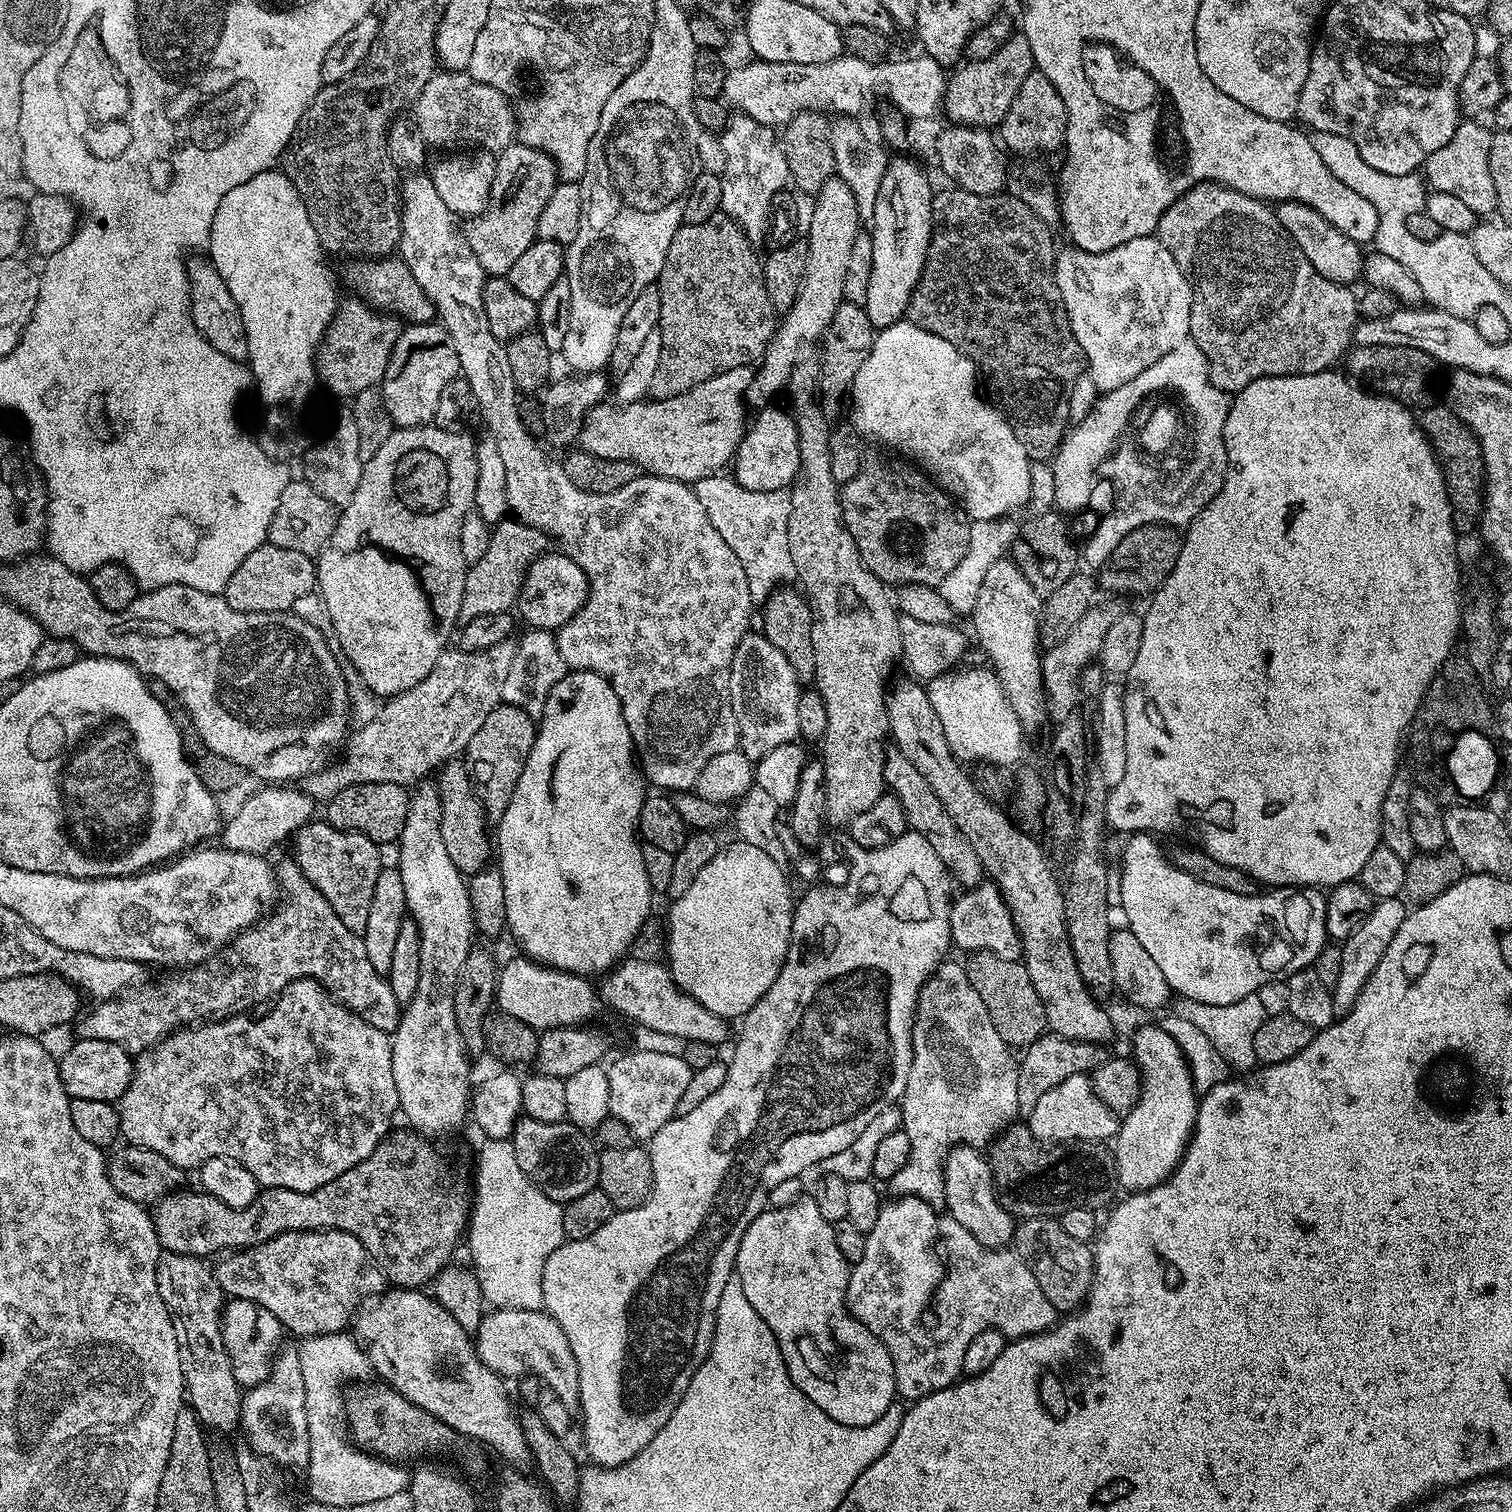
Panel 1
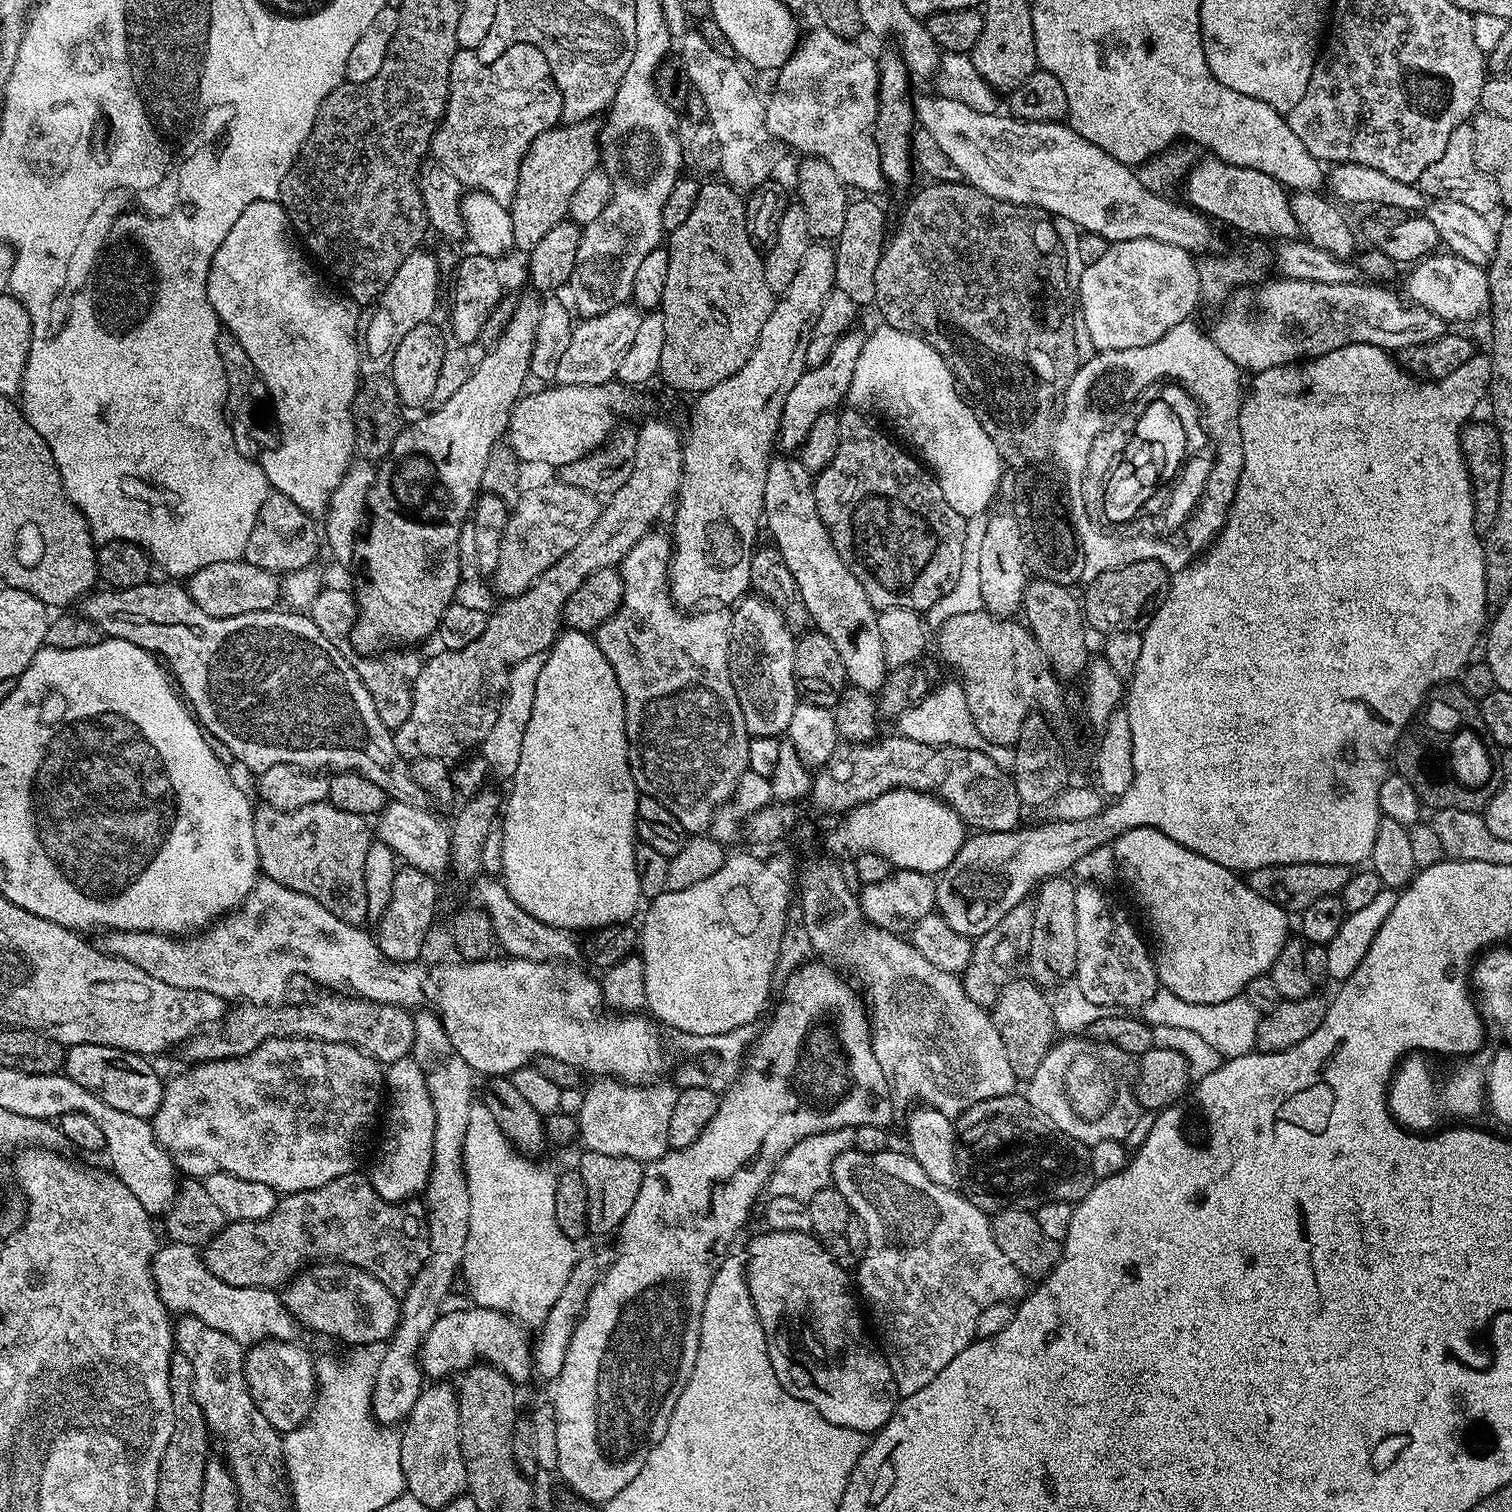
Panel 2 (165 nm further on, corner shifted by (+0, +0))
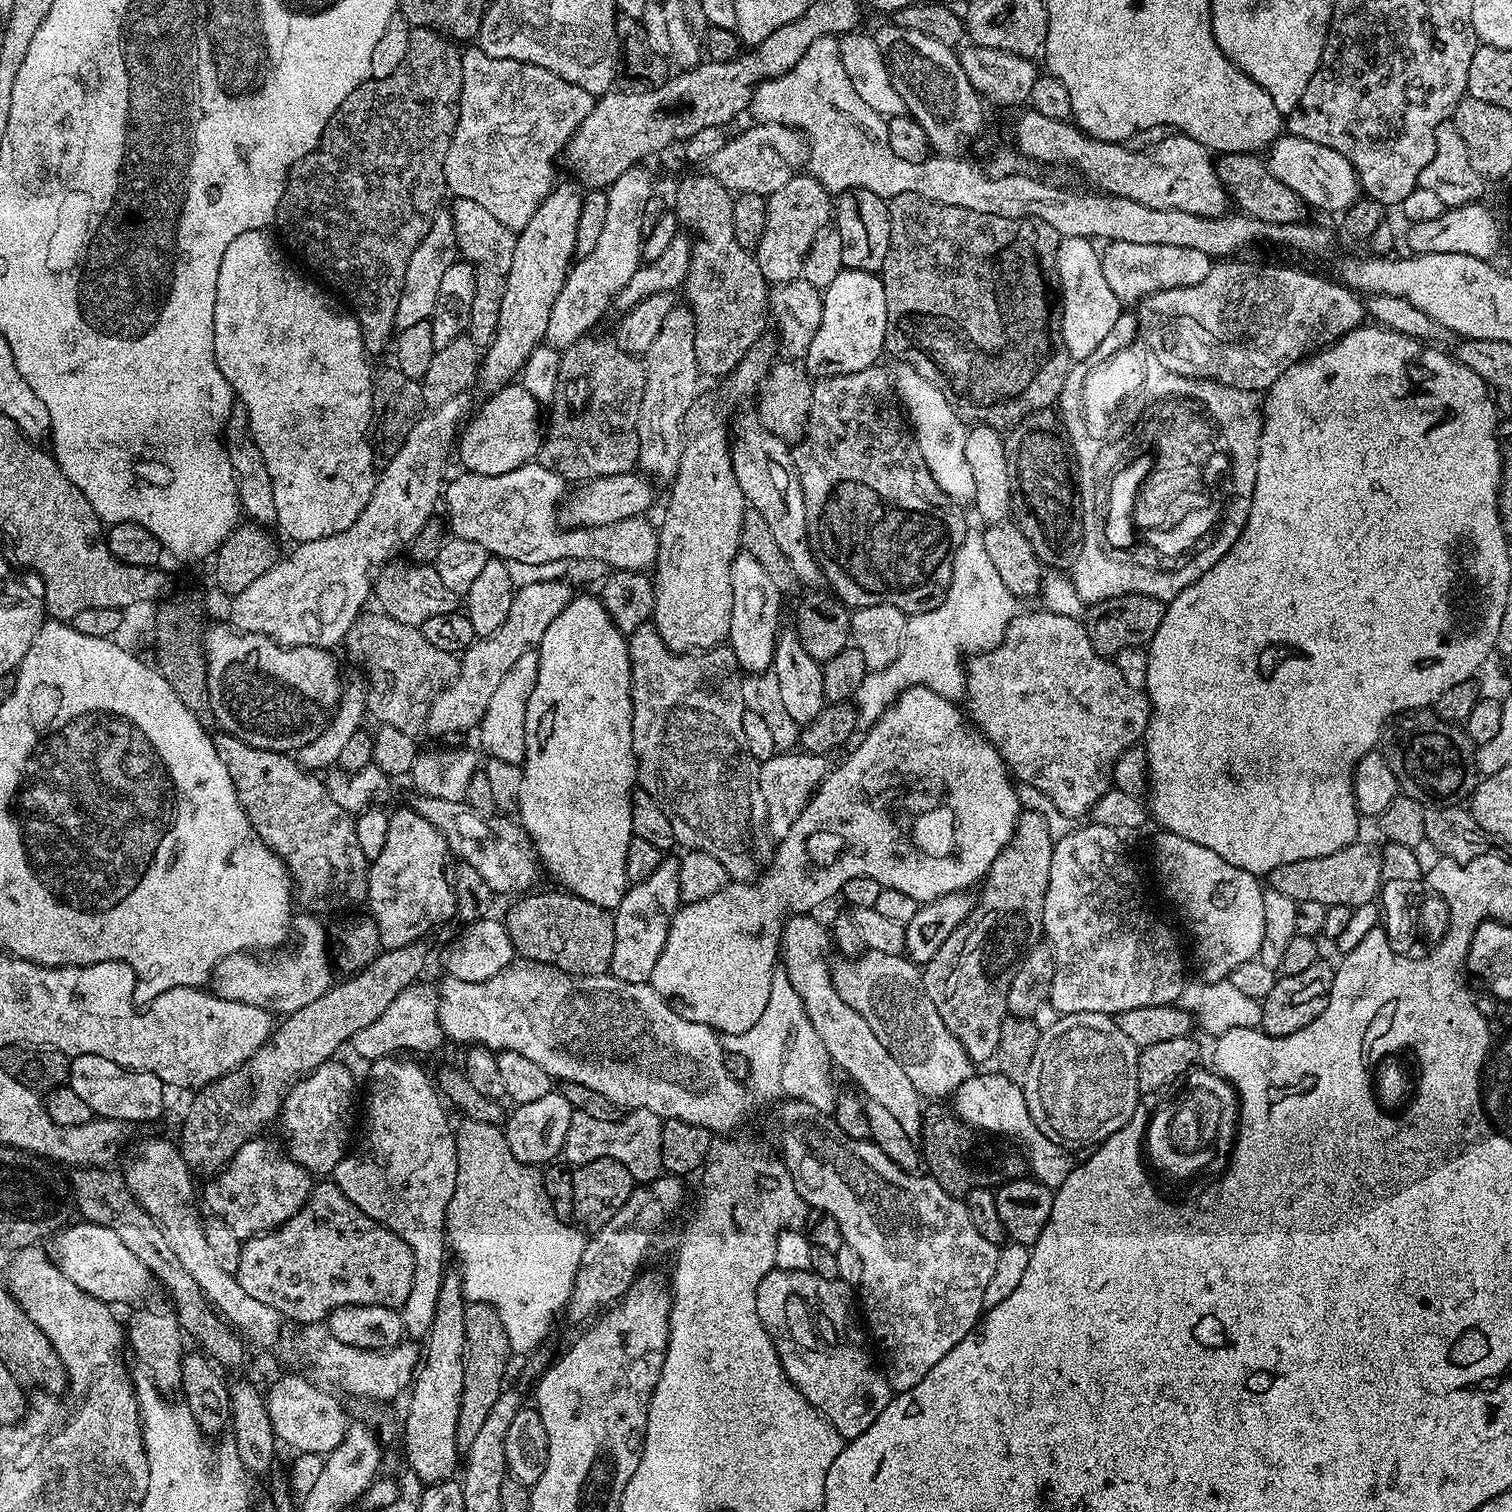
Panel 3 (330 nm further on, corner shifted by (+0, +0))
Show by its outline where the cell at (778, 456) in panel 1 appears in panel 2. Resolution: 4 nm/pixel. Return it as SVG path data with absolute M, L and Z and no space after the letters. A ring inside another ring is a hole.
M849 330L840 337L840 341L830 350L830 354L826 358L826 362L822 362L818 366L808 368L800 377L798 382L794 382L794 390L790 390L790 394L786 394L786 402L782 410L782 418L780 419L780 434L778 437L779 447L784 447L783 451L788 454L795 453L799 449L800 444L806 438L806 434L810 430L810 426L814 426L814 421L823 412L831 412L837 406L839 400L843 401L847 397L850 390L850 382L854 378L854 366L858 366L858 354L862 354L862 346L864 345L865 333L863 331Z

